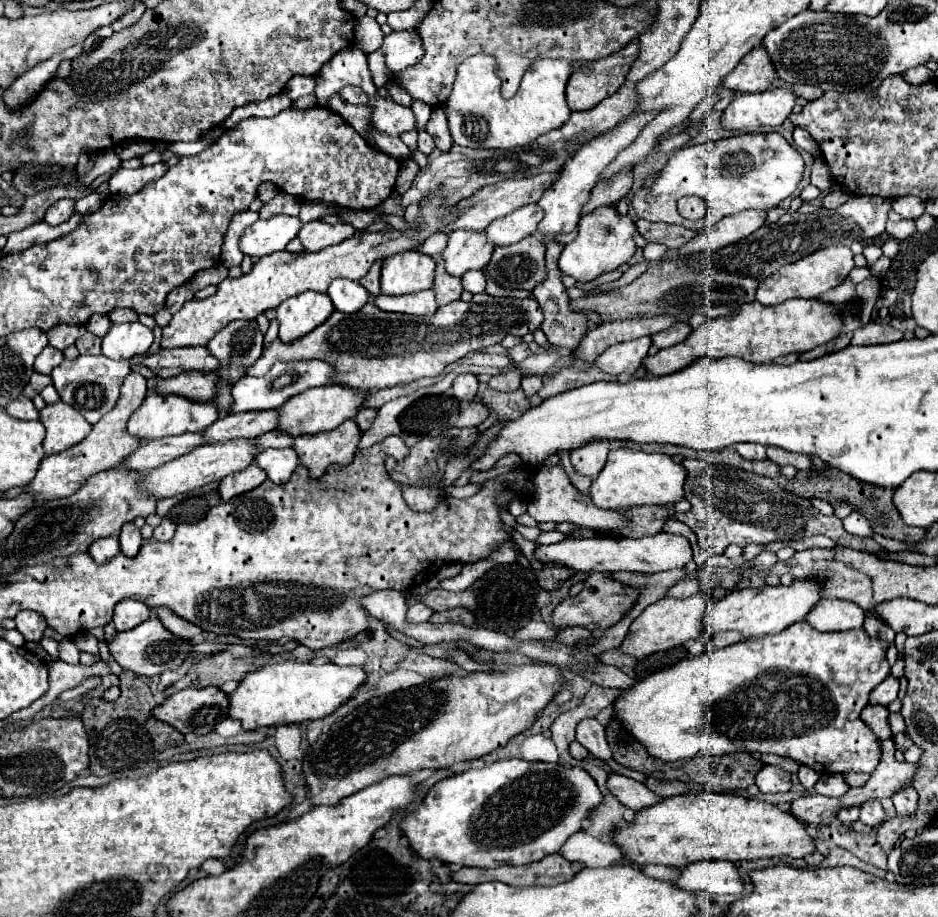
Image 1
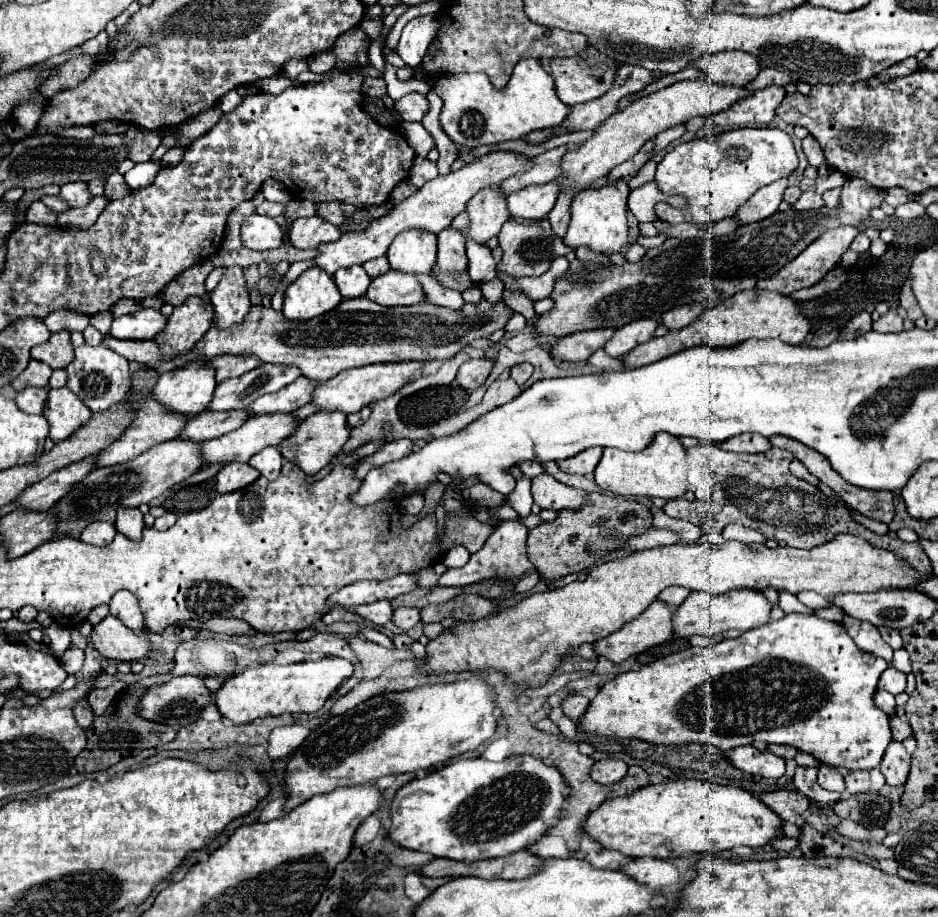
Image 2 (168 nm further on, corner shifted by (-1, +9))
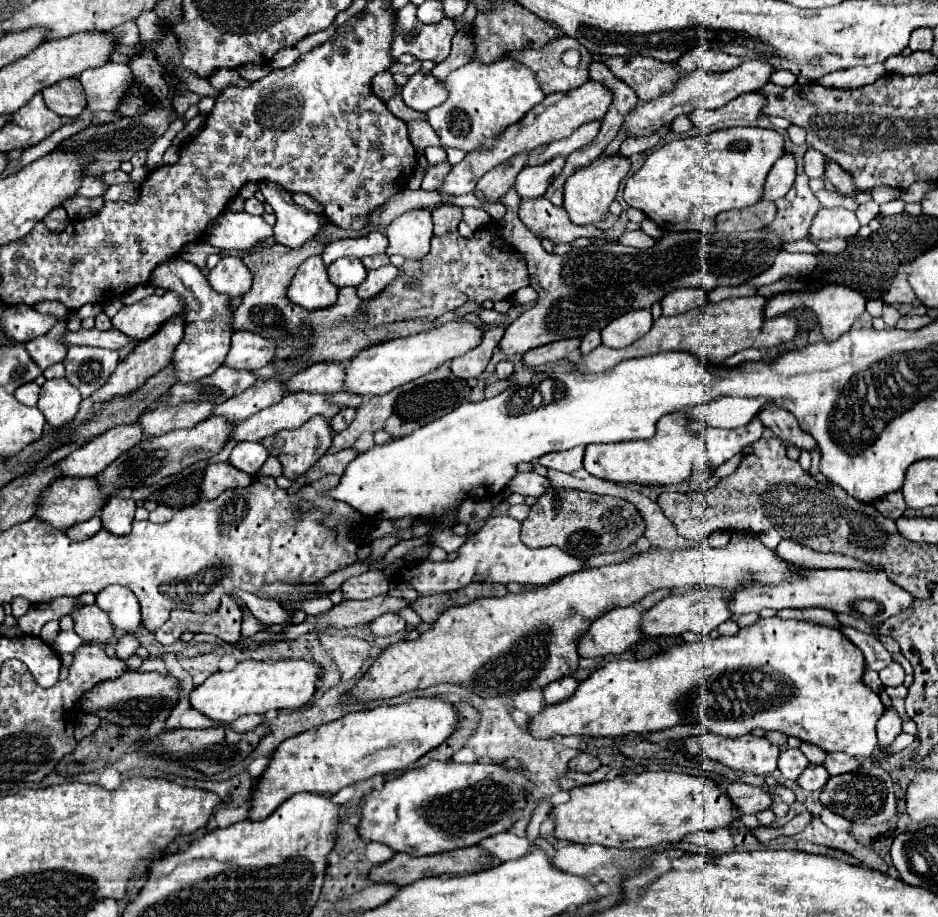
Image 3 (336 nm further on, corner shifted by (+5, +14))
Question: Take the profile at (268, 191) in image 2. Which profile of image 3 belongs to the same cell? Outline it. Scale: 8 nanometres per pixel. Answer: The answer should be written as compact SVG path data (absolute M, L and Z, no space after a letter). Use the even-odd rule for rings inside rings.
M260 182L260 192L264 194L266 202L274 208L274 238L278 244L284 244L288 248L300 248L306 240L314 238L316 232L324 226L322 216L312 214L294 204L290 192L282 190L278 184Z

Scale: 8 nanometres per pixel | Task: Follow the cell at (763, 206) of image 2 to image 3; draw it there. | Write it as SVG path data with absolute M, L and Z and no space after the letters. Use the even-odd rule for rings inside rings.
M784 154L770 170L766 184L764 184L764 200L780 200L786 196L786 192L792 188L796 178L796 162L792 154Z

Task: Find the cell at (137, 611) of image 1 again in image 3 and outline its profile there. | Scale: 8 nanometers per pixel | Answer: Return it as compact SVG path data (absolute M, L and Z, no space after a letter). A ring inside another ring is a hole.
M106 586L100 594L96 594L96 604L110 616L110 622L118 630L134 634L140 628L140 606L132 590L126 586Z

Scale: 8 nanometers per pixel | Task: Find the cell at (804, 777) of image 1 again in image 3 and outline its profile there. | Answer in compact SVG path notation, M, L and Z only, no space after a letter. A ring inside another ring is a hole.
M784 750L778 758L778 770L782 772L784 778L788 780L798 780L798 776L804 772L804 768L810 762L804 758L804 754L800 750Z

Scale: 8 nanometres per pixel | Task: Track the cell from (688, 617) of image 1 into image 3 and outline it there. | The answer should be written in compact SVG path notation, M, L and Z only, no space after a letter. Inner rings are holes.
M636 606L616 608L592 622L590 630L578 642L578 654L598 658L622 654L642 638L642 610Z

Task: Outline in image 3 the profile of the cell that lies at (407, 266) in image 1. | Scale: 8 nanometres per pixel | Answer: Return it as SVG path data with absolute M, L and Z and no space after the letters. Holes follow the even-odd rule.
M426 208L410 210L392 220L386 228L388 250L386 254L400 254L404 258L424 258L430 250L432 218Z

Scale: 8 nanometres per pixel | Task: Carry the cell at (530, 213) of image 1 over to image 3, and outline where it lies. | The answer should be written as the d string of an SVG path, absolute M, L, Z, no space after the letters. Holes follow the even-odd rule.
M554 158L552 162L546 162L542 166L524 168L514 182L514 190L518 192L520 200L542 198L548 186L552 184L552 180L556 178L556 174L562 172L562 166L564 166L564 158Z

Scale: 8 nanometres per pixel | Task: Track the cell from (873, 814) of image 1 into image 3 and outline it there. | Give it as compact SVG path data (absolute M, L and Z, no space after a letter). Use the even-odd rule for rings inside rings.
M836 752L836 754L828 754L826 762L824 762L826 770L834 776L834 774L846 774L846 772L856 772L860 770L860 762L856 758L850 758L848 754Z

